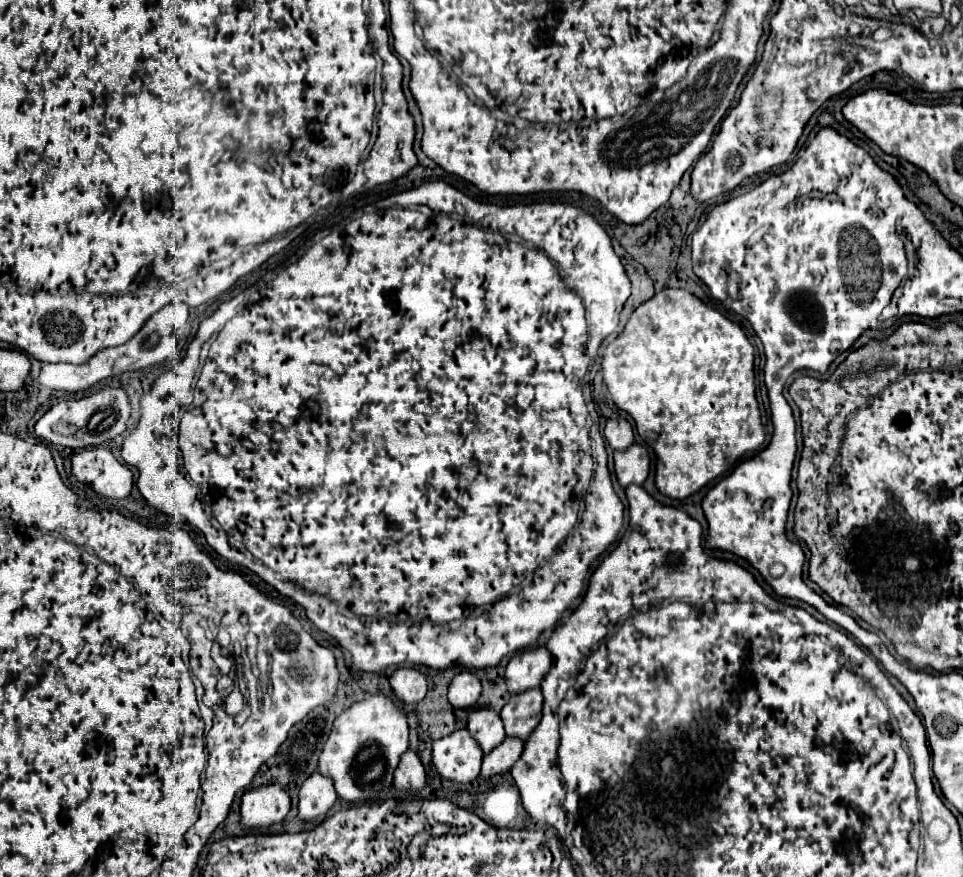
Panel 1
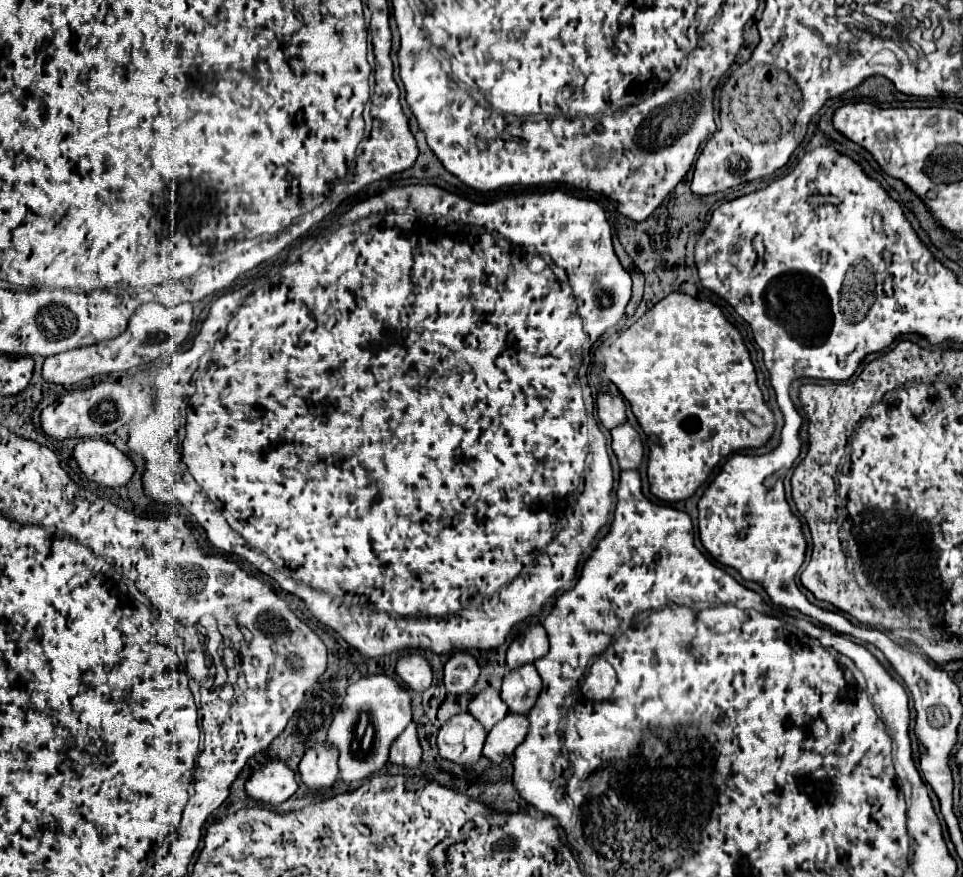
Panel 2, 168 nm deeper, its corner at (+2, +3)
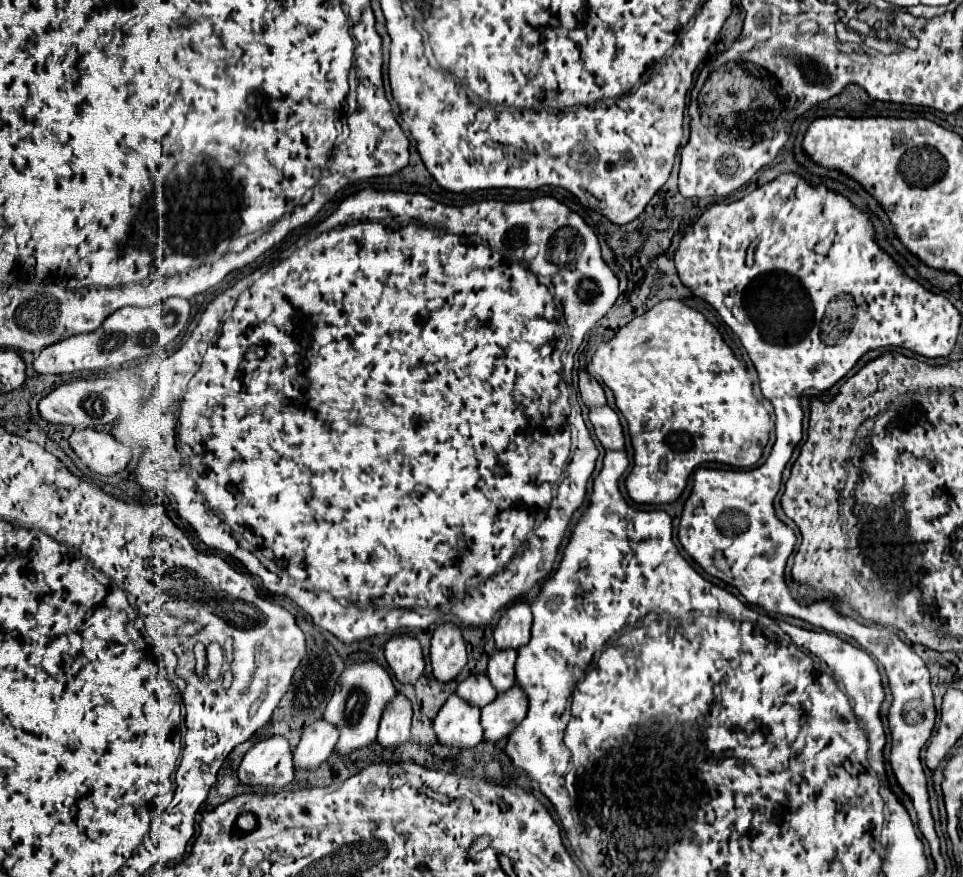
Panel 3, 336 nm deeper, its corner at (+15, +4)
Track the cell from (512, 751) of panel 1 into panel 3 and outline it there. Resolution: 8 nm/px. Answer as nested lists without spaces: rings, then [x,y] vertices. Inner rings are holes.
[[[514,684],[506,692],[498,694],[492,704],[482,708],[482,726],[484,726],[484,740],[498,742],[500,738],[508,736],[526,716],[528,712],[528,698],[524,690]]]

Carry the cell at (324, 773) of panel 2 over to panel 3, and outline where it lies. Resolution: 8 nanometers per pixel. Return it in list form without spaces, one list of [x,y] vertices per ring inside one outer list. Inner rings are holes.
[[[316,720],[304,730],[302,740],[294,750],[294,766],[302,770],[318,768],[332,754],[336,740],[336,728],[332,728],[326,720]]]

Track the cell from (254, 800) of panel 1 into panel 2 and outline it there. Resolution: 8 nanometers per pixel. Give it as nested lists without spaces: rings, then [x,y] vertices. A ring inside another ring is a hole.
[[[269,761],[249,777],[245,791],[253,801],[279,807],[297,791],[295,773],[283,761]]]

